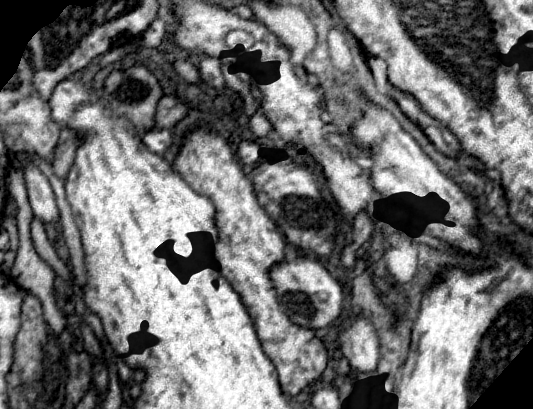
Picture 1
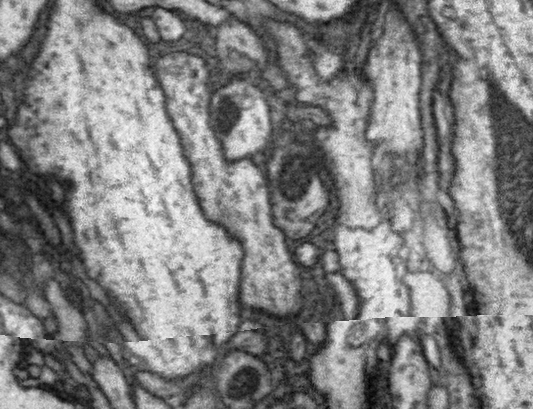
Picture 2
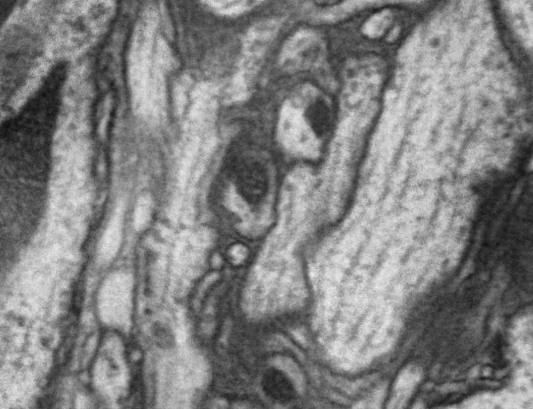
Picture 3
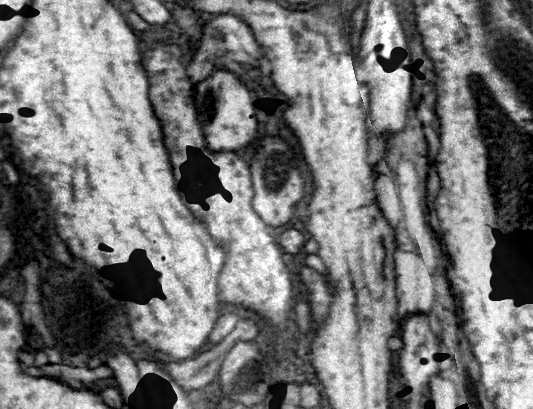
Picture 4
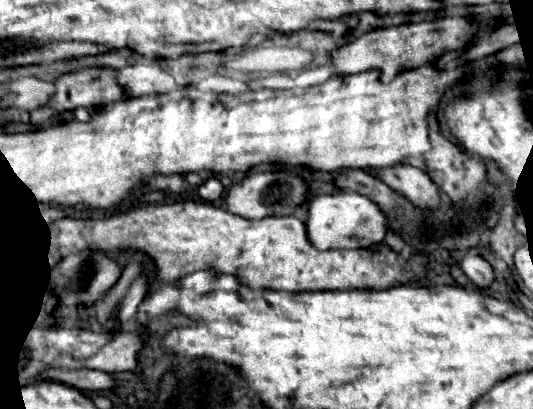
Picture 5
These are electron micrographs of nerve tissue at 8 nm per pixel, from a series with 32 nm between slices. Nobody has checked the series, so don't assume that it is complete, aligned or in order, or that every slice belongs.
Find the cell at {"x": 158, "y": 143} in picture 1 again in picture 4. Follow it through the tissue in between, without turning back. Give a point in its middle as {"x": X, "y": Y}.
{"x": 227, "y": 322}

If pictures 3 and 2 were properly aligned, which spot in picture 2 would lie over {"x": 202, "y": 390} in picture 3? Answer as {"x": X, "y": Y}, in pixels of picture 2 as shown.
{"x": 317, "y": 390}

